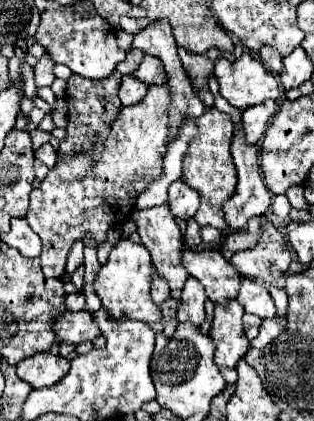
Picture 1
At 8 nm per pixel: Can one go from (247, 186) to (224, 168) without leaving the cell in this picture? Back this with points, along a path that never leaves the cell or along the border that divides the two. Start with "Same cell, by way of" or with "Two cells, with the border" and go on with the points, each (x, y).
Two cells, with the border (221, 231), (226, 230), (225, 215), (222, 211), (223, 202), (233, 196), (238, 182), (236, 166), (230, 151), (232, 139), (235, 135)

